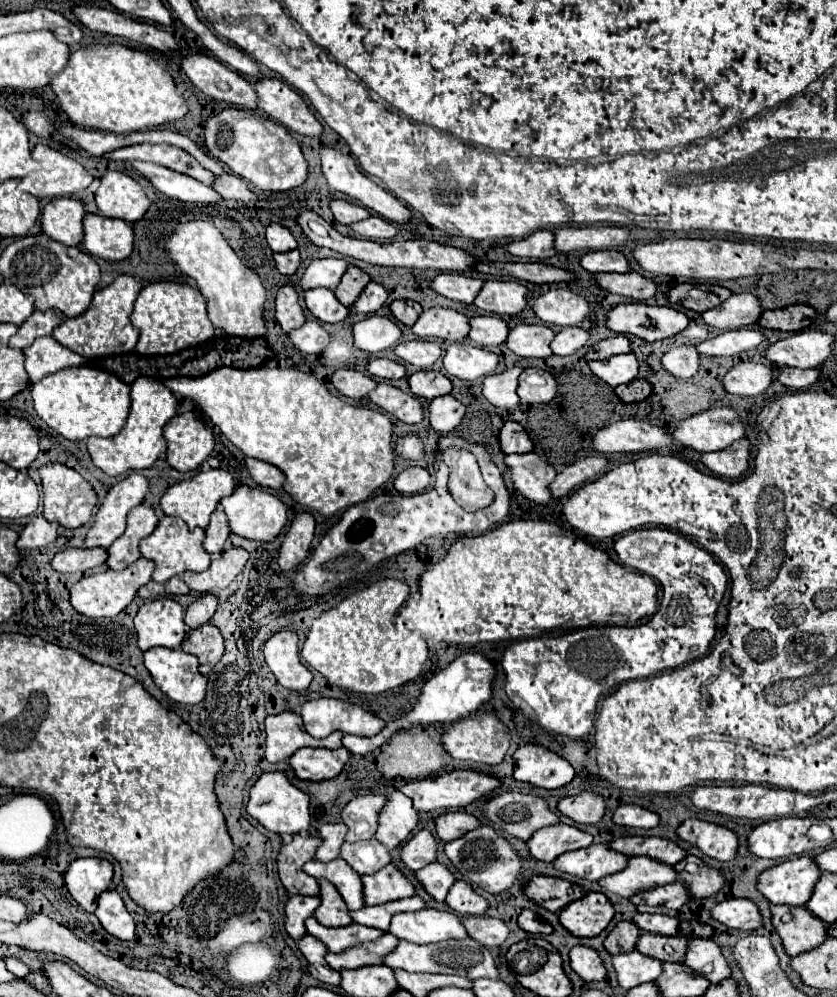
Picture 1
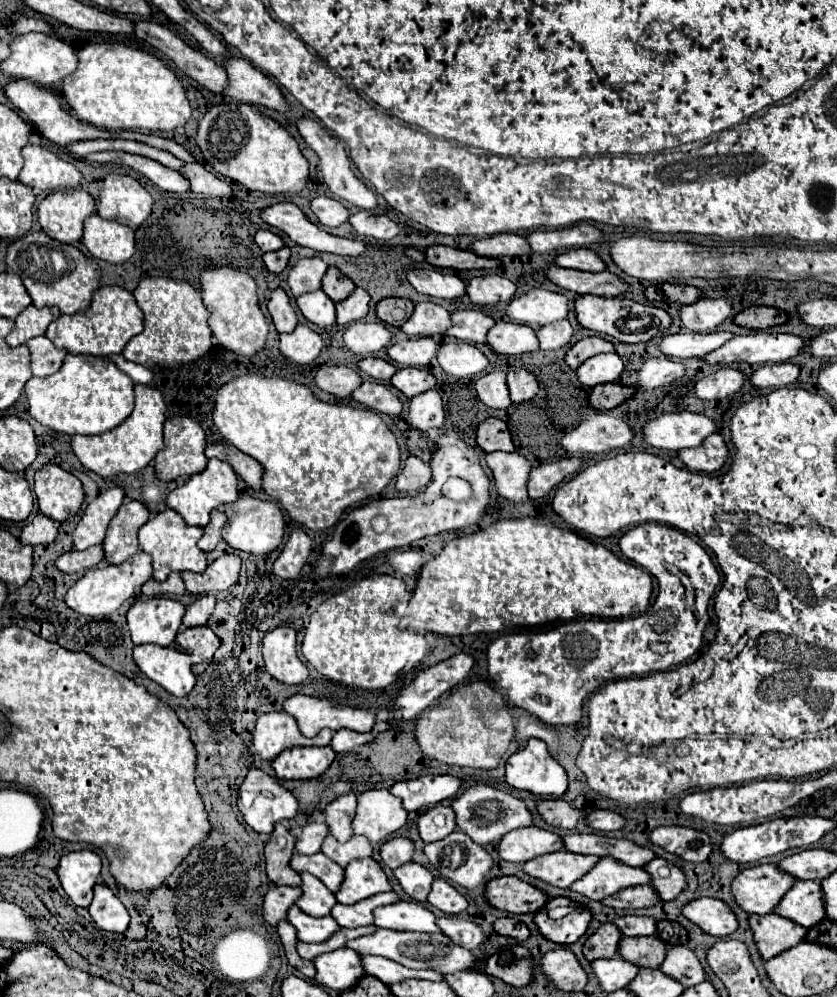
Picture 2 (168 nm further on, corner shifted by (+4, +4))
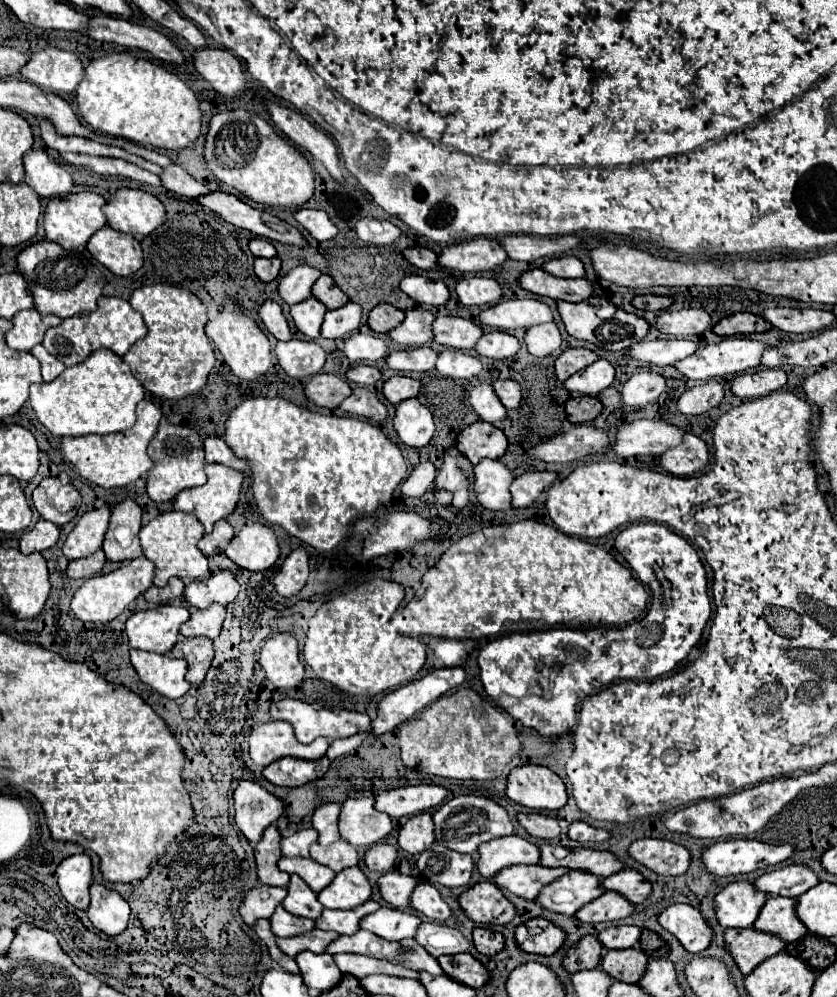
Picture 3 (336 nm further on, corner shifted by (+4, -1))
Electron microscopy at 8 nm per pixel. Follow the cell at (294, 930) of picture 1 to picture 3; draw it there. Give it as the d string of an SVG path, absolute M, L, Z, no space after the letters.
M257 884L253 890L249 890L239 908L245 924L251 926L251 922L257 922L257 918L269 918L269 914L273 914L273 910L285 900L285 894L287 888L275 888L265 884Z

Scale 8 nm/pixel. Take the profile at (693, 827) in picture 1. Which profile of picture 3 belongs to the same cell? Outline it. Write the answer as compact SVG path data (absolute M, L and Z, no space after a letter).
M641 838L629 846L629 854L661 876L679 876L689 870L691 852L671 840Z

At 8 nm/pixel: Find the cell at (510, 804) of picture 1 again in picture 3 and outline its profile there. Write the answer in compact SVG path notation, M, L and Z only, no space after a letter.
M473 794L455 796L455 798L447 800L439 810L435 810L433 820L435 820L437 842L443 846L449 846L451 850L461 852L461 854L475 854L483 842L489 842L489 840L501 838L501 836L509 836L509 834L513 834L513 828L515 828L509 812L503 806L499 806L491 798L473 796Z

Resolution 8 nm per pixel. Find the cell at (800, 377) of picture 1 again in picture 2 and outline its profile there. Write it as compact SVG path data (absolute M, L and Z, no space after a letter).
M773 363L773 365L763 365L757 371L753 371L749 381L753 383L753 387L759 387L759 389L777 389L777 387L793 385L797 375L799 375L797 365Z

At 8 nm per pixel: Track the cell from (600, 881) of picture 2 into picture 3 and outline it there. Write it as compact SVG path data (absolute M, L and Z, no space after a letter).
M571 870L563 878L545 886L537 898L543 908L561 914L575 914L581 906L593 902L607 890L597 886L601 878L593 878L593 874L585 874L585 870Z

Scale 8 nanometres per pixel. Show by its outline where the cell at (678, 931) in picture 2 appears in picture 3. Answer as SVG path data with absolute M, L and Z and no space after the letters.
M643 930L639 946L643 948L647 956L667 956L669 954L669 944L651 930Z

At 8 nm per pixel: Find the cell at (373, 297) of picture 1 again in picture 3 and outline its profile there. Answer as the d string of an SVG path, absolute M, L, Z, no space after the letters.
M347 302L345 306L325 314L321 336L331 340L343 338L355 332L359 328L359 322L361 322L361 306L357 306L355 302Z

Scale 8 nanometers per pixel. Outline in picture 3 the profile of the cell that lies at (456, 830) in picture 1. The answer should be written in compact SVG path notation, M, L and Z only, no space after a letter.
M423 812L409 818L399 830L399 846L409 854L419 854L435 842L433 814Z

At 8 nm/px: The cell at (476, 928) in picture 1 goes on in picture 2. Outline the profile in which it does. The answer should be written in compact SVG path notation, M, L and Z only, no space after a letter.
M439 917L437 927L443 935L451 939L451 943L461 945L465 949L475 949L483 941L483 931L473 921L465 921L459 917Z

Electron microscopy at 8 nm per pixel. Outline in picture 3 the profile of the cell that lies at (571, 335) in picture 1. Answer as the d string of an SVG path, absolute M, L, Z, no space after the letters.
M555 322L533 326L525 334L525 346L527 346L529 354L533 354L537 358L549 356L555 350L559 350L561 342L563 342L563 338L561 338L561 332Z

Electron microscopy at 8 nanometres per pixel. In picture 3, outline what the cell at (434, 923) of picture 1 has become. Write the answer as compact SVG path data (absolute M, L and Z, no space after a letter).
M379 908L373 914L367 914L361 920L361 926L385 940L403 940L403 938L415 938L417 926L421 924L421 918L409 912L401 912L397 908Z

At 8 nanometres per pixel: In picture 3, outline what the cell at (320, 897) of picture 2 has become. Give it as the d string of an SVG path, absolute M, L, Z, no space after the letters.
M297 874L291 876L291 882L287 886L287 898L283 900L283 908L295 916L313 918L317 920L321 916L323 904L317 900L317 894L305 886L305 880Z

